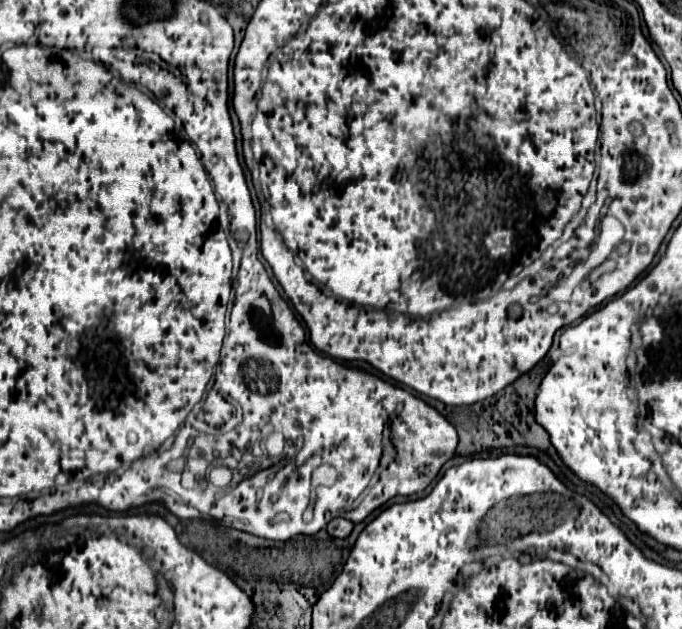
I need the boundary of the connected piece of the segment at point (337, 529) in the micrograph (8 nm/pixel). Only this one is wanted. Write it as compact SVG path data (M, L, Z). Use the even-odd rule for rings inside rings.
M335 518L327 526L327 532L333 538L347 538L351 534L351 530L353 530L353 524L349 520L345 520L345 518Z

